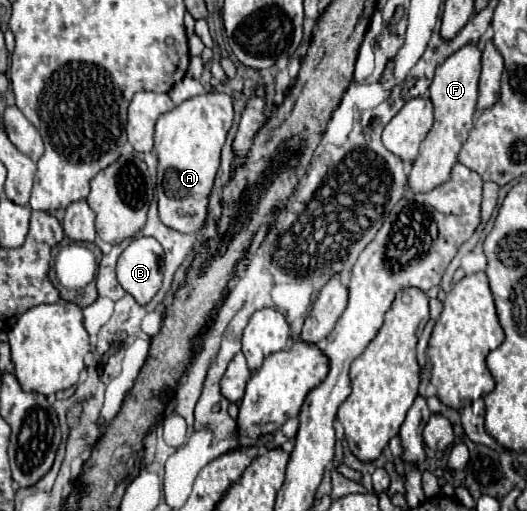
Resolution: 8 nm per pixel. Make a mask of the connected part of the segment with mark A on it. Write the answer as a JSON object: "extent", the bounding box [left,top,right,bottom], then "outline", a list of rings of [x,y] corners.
{"extent":[155,92,233,232],"outline":[[[207,92],[185,100],[171,112],[163,114],[155,124],[157,164],[157,198],[159,218],[177,232],[197,232],[207,220],[207,202],[219,170],[219,154],[227,132],[233,124],[231,96],[223,92]]]}

